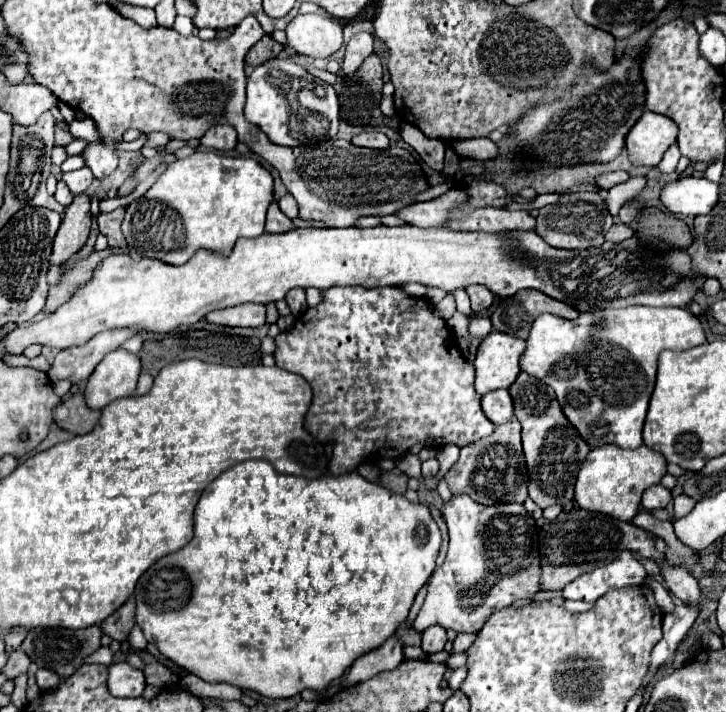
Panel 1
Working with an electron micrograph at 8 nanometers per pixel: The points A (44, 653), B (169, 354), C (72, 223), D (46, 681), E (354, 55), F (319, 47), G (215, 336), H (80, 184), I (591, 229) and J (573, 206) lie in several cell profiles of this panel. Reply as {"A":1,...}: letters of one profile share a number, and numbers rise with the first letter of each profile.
{"A":1,"B":2,"C":3,"D":4,"E":5,"F":6,"G":2,"H":7,"I":8,"J":8}

